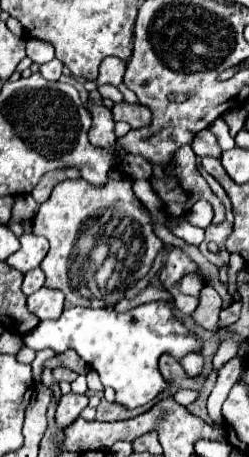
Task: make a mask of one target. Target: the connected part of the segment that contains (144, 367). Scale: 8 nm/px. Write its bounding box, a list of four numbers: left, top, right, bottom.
[23,301,201,409]

